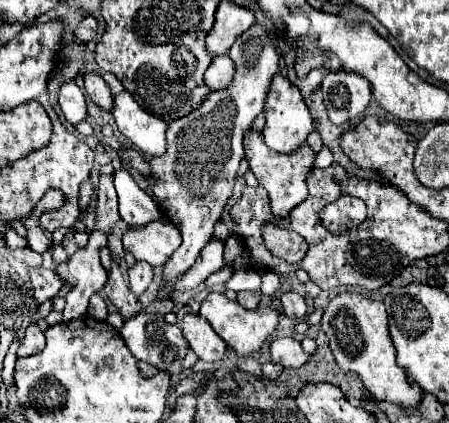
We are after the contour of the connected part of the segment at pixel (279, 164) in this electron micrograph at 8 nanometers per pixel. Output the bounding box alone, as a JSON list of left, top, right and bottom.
[244,129,314,217]

